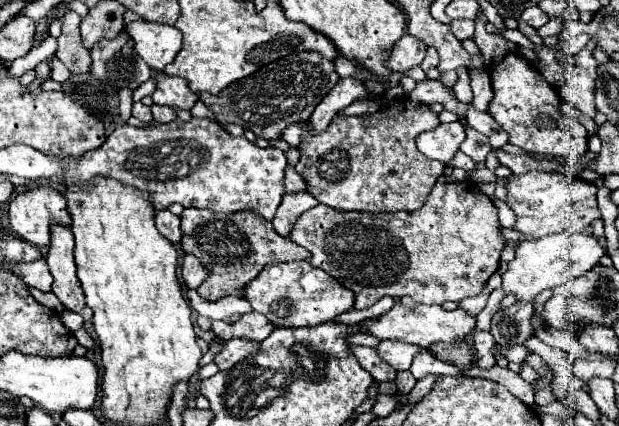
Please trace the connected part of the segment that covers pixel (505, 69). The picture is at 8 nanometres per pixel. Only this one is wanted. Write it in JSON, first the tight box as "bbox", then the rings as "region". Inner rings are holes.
{"bbox":[490,53,588,157],"region":[[[508,53],[492,67],[490,79],[494,89],[490,115],[508,131],[512,145],[546,157],[582,157],[588,151],[588,131],[574,117],[560,113],[560,95],[526,59]]]}

